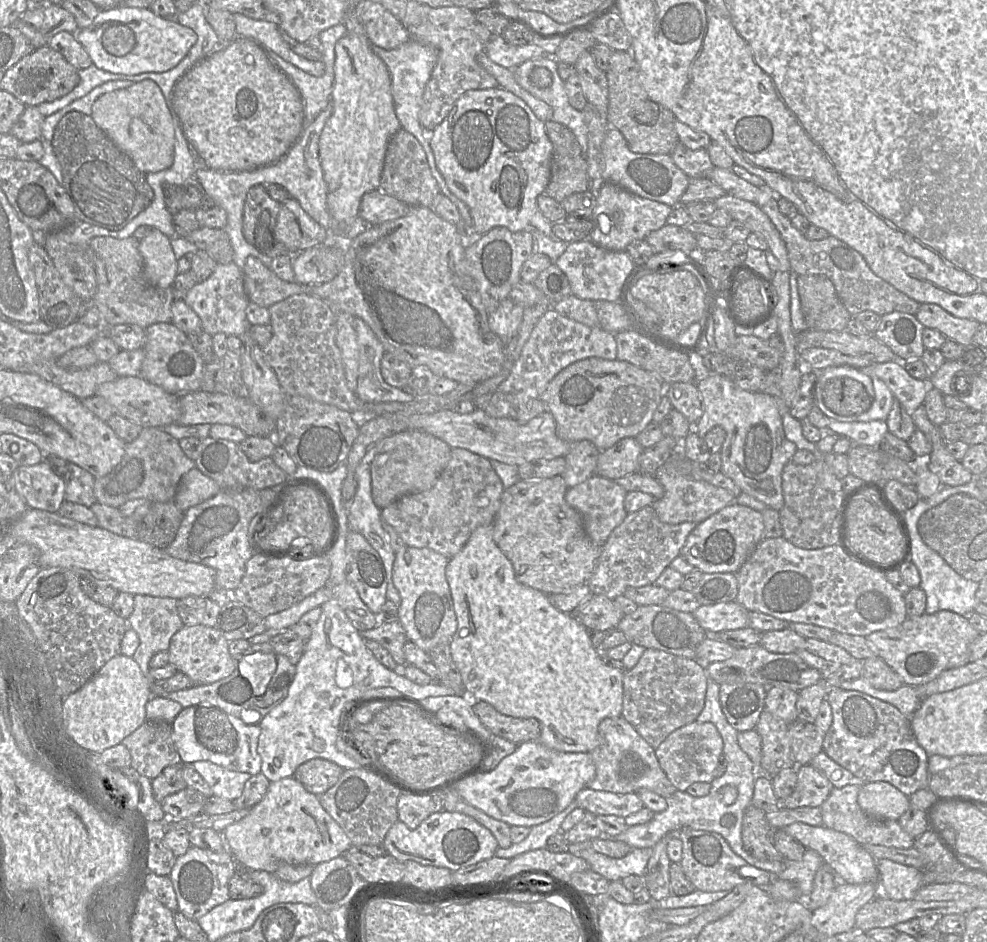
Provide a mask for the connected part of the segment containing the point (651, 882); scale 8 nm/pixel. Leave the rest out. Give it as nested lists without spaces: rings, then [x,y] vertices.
[[[677,834],[666,835],[653,847],[645,875],[646,887],[652,899],[661,900],[671,894],[669,869],[672,862],[667,854],[667,844],[675,835]]]

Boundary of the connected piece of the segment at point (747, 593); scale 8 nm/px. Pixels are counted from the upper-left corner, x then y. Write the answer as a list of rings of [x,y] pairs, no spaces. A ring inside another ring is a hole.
[[[783,536],[763,539],[735,574],[738,580],[738,595],[736,596],[736,602],[744,606],[750,612],[762,612],[775,618],[784,620],[788,623],[813,624],[816,626],[833,629],[841,633],[866,637],[872,632],[896,627],[908,617],[904,595],[886,579],[885,574],[850,559],[838,544],[824,546],[822,548],[803,549],[794,546]]]

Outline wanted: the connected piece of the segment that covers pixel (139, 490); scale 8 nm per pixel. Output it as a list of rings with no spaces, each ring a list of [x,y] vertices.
[[[161,427],[143,428],[138,437],[126,444],[121,461],[105,476],[95,479],[96,502],[119,508],[127,501],[143,498],[151,503],[174,501],[183,475],[195,467],[179,445],[179,440]]]

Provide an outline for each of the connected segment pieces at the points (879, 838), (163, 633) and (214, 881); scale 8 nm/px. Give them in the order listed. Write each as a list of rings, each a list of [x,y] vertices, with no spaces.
[[[857,785],[833,787],[827,799],[820,806],[823,826],[843,832],[861,845],[872,844],[902,849],[914,846],[916,838],[912,838],[905,832],[897,820],[876,819],[863,812],[857,802],[858,792],[859,786]]]
[[[134,595],[134,610],[132,614],[127,619],[128,629],[134,630],[140,640],[140,644],[133,654],[132,658],[139,665],[142,674],[150,680],[150,690],[151,683],[156,681],[150,677],[150,666],[149,661],[158,652],[168,651],[170,646],[170,641],[172,636],[183,628],[184,624],[181,621],[181,618],[177,610],[177,600],[169,597],[152,597],[147,595]]]
[[[190,846],[188,851],[177,857],[169,875],[178,901],[178,911],[190,920],[198,920],[211,909],[230,899],[229,881],[238,872],[238,864],[227,849],[222,852]]]

